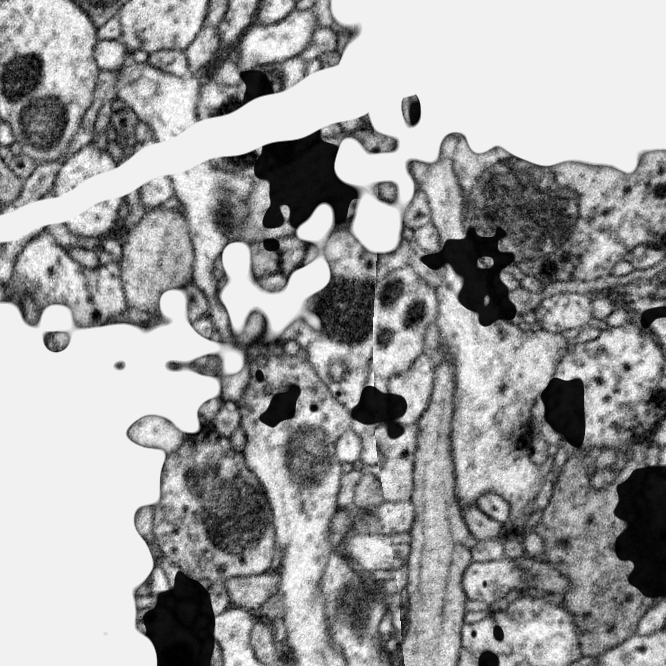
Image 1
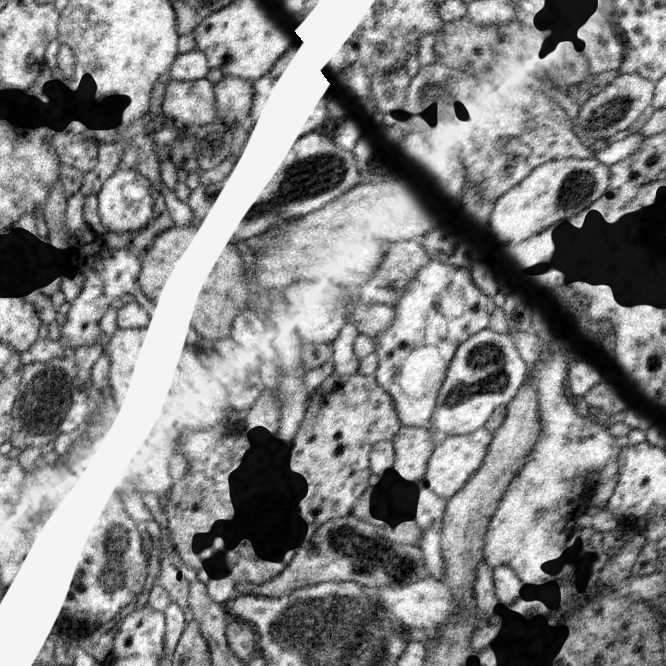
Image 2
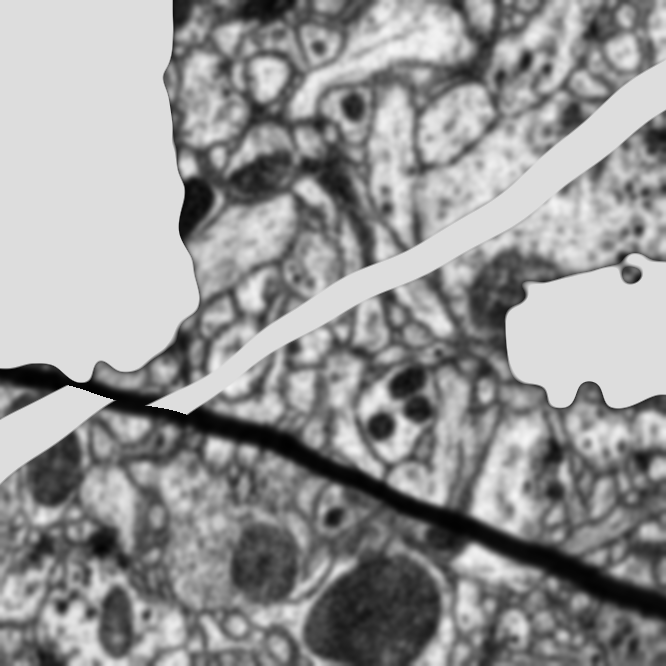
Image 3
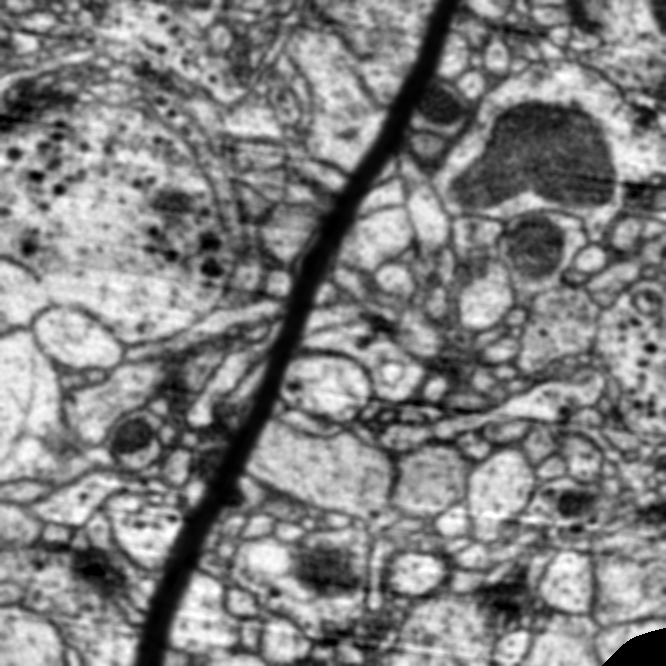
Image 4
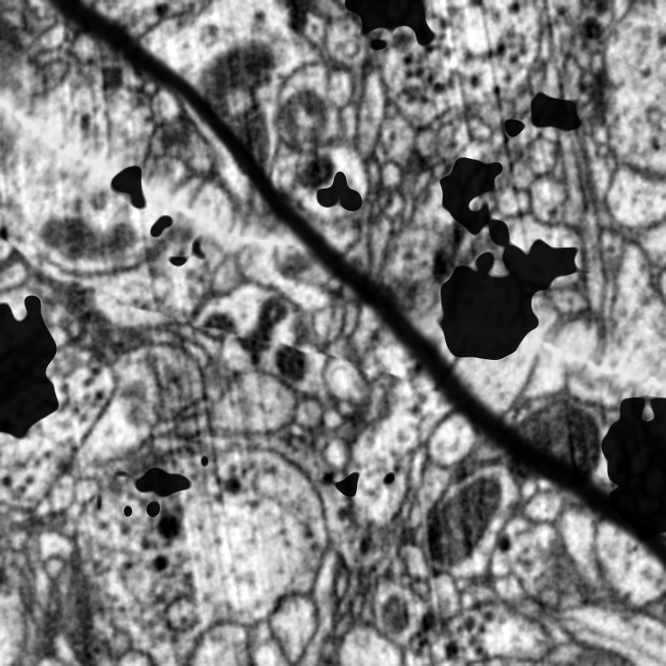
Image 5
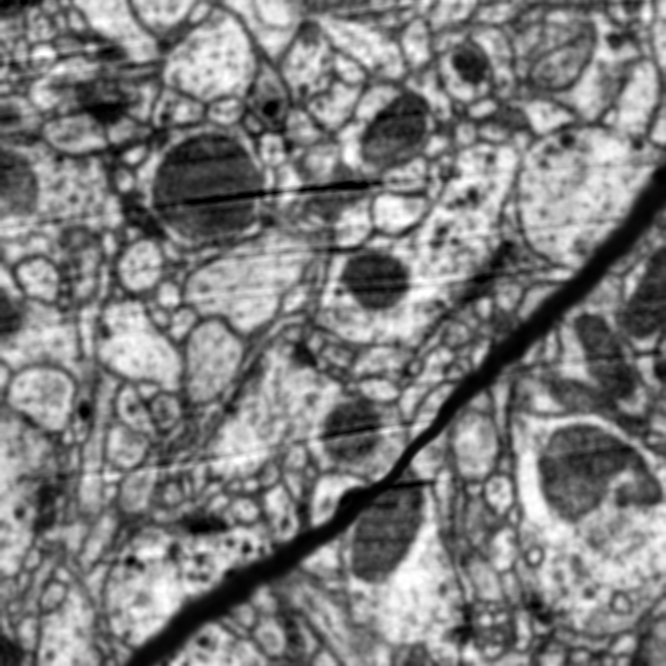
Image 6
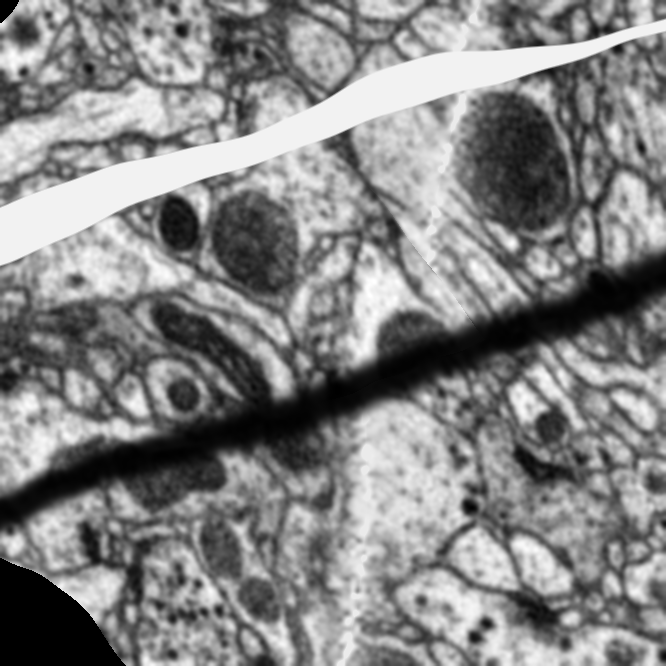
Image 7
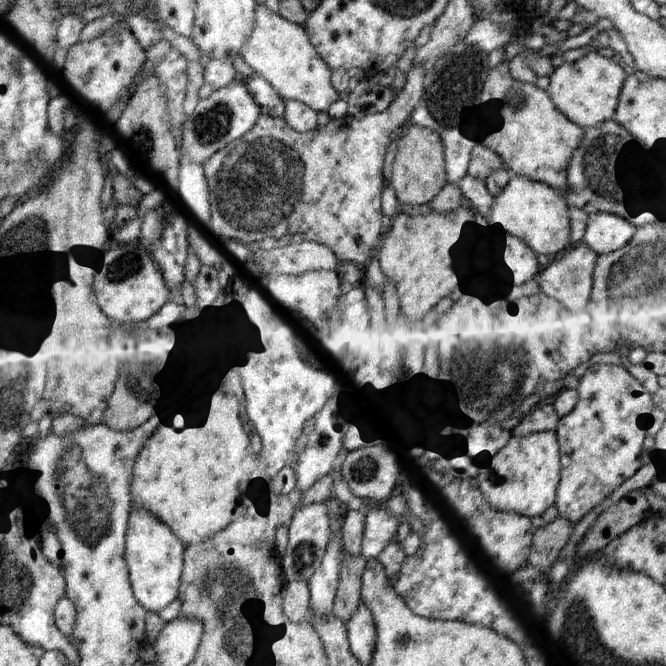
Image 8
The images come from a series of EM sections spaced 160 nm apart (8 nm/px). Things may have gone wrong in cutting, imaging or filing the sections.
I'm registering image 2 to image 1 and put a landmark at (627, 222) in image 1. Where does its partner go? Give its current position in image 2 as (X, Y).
(661, 370)

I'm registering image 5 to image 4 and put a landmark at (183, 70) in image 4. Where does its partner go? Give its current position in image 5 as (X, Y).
(85, 419)

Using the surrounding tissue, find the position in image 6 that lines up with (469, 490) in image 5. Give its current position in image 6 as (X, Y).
(372, 167)

